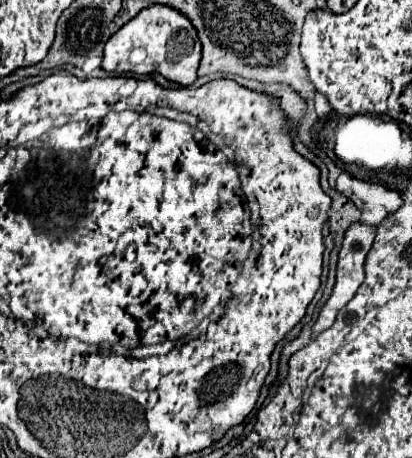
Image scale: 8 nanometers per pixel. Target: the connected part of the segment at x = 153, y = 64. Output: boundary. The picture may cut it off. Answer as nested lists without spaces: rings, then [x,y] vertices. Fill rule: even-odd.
[[[152,5],[142,9],[132,21],[118,29],[102,51],[100,67],[108,73],[136,73],[150,75],[160,73],[172,83],[188,87],[196,81],[196,69],[200,63],[200,41],[190,21],[166,5]]]

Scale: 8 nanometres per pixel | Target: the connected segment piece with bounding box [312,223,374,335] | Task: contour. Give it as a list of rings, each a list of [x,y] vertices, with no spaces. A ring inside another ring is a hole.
[[[356,223],[346,231],[342,247],[338,251],[336,285],[312,327],[314,335],[328,329],[334,323],[338,311],[356,295],[358,287],[364,281],[364,261],[366,253],[372,247],[372,241],[374,241],[374,227]]]

